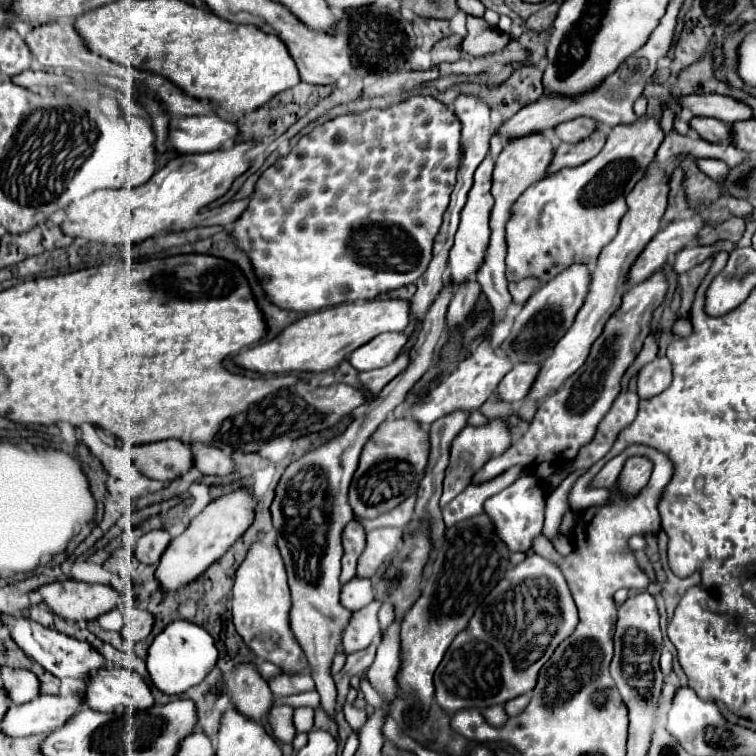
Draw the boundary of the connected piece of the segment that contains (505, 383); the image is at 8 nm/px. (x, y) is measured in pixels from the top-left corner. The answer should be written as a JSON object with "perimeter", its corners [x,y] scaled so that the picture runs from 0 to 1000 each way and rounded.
{"perimeter":[[[685,480],[659,509],[659,522],[667,530],[690,530],[714,493],[714,480]]]}

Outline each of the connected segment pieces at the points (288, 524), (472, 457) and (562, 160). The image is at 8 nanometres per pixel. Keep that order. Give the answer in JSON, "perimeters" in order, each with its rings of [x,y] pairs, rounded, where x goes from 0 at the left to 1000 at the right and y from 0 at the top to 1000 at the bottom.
{"perimeters":[[[[590,366],[585,385],[579,388],[577,398],[569,403],[561,419],[558,435],[545,459],[540,488],[534,488],[526,499],[521,499],[521,504],[516,504],[492,533],[471,541],[474,546],[468,557],[460,562],[460,567],[452,575],[442,578],[439,583],[402,602],[397,610],[386,612],[376,623],[370,642],[365,644],[365,657],[360,665],[360,689],[362,689],[362,700],[368,702],[365,718],[376,737],[384,787],[386,787],[384,829],[410,877],[413,898],[418,903],[418,914],[423,917],[423,935],[437,951],[444,948],[444,925],[447,925],[447,911],[442,906],[439,888],[437,888],[439,872],[452,851],[452,835],[466,819],[466,808],[450,800],[452,705],[455,705],[455,697],[468,684],[460,665],[460,644],[468,631],[468,623],[474,620],[479,591],[484,589],[489,575],[513,552],[513,546],[534,530],[537,520],[569,485],[574,459],[590,430],[590,409],[598,396],[598,385],[601,385],[601,377]]],[[[677,546],[669,557],[667,554],[648,554],[643,562],[638,565],[614,565],[611,573],[601,581],[598,594],[595,594],[595,615],[590,620],[590,634],[587,634],[587,649],[582,657],[582,671],[587,671],[590,665],[595,665],[611,647],[616,647],[622,642],[622,631],[627,628],[627,623],[632,618],[638,618],[648,604],[659,604],[664,602],[675,589],[677,589],[677,565],[688,565],[690,552],[685,546]]],[[[794,171],[791,176],[786,176],[786,181],[780,181],[780,187],[767,187],[765,192],[738,192],[738,197],[730,205],[728,221],[725,221],[725,231],[738,229],[746,221],[762,221],[775,216],[778,210],[783,210],[786,205],[791,205],[799,194],[802,187],[802,176]]]]}

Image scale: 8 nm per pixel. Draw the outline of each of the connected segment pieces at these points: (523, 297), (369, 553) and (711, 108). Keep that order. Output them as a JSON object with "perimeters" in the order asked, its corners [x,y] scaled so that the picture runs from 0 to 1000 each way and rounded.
{"perimeters":[[[[696,366],[690,369],[688,374],[680,374],[680,377],[672,377],[677,393],[680,393],[680,401],[685,403],[693,403],[698,398],[698,393],[714,380],[714,372],[709,366]]],[[[488,692],[493,696],[491,701],[484,702],[484,724],[474,739],[474,763],[489,763],[505,742],[526,726],[532,716],[534,698],[529,697],[497,697],[497,692]]],[[[907,126],[907,128],[897,128],[897,136],[899,142],[913,144],[915,152],[944,155],[958,160],[960,165],[995,155],[995,147],[989,139],[955,126]]]]}

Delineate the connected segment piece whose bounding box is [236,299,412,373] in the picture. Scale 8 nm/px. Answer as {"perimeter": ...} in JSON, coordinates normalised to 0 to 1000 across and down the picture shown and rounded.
{"perimeter":[[[495,396],[481,401],[452,401],[429,411],[407,414],[378,433],[368,446],[320,464],[312,480],[341,493],[386,493],[386,491],[431,491],[450,483],[452,475],[484,451],[511,438],[534,438],[542,427],[545,409],[537,396]]]}

